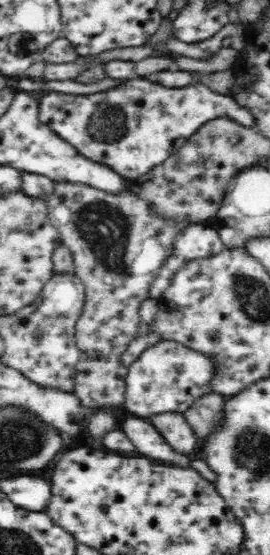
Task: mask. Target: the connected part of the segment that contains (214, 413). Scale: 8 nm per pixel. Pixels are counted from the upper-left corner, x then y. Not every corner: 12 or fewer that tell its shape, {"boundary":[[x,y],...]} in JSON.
{"boundary":[[212,392],[183,416],[199,439],[221,424],[227,396]]}

